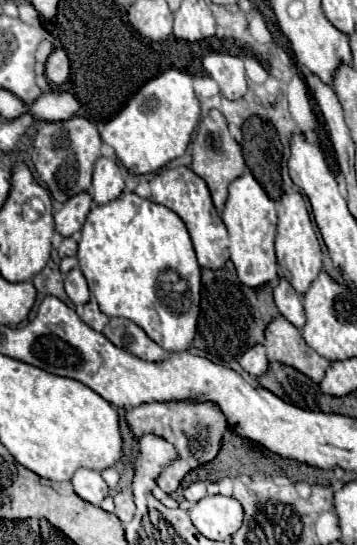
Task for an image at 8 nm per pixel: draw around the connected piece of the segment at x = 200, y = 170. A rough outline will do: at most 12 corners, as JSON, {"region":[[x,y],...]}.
{"region":[[215,109],[199,123],[191,169],[221,213],[245,167]]}

